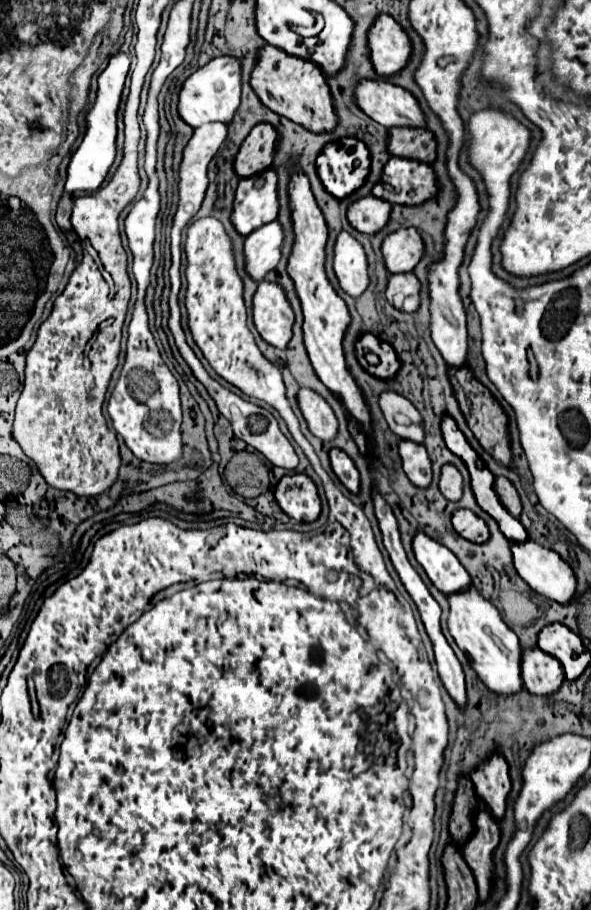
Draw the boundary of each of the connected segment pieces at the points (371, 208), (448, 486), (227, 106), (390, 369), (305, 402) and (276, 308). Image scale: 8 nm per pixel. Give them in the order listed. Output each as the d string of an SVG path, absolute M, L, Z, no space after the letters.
M368 195L368 197L360 197L354 203L350 203L346 217L356 231L374 235L388 223L390 209L392 209L392 205L388 201L380 201L372 195Z
M444 465L442 467L438 487L440 487L440 493L448 501L458 501L462 497L462 475L458 473L458 469L454 465Z
M216 57L184 81L178 97L178 115L192 129L200 127L202 123L214 123L214 121L230 123L240 105L240 87L242 85L240 85L238 61L232 57Z
M362 333L356 343L356 359L358 363L374 377L380 377L380 379L390 379L396 375L398 371L398 357L392 349L392 345L388 345L386 341L374 337L372 333Z
M300 387L298 391L298 407L308 423L308 429L314 437L322 441L332 441L338 433L338 421L330 409L330 405L312 389Z
M262 281L258 285L252 299L252 319L266 343L286 349L292 337L294 313L284 295L284 289L278 283Z

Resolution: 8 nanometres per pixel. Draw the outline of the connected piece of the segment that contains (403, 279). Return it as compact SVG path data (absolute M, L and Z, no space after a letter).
M414 273L388 275L386 299L396 309L406 311L406 313L414 313L420 303L418 295L420 295L420 281L414 277Z

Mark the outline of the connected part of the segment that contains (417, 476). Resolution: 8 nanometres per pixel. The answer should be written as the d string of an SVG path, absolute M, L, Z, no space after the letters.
M400 439L398 453L400 453L402 465L404 465L404 473L416 487L424 487L424 485L428 485L428 481L432 481L432 471L430 471L432 463L430 463L430 457L428 457L424 445Z

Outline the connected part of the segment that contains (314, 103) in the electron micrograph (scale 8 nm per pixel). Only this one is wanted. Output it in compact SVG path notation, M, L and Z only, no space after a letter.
M264 45L256 53L256 65L250 73L250 87L262 105L314 133L332 131L336 127L336 113L332 109L332 95L328 93L326 77L318 65L312 65L312 61L288 55L278 47Z

